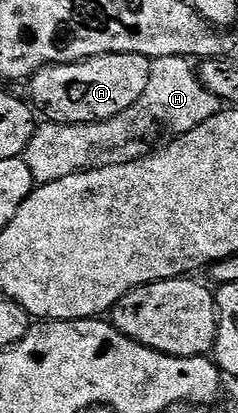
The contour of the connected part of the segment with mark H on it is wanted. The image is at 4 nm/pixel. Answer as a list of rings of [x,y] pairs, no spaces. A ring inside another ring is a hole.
[[[176,55],[157,57],[151,60],[149,86],[136,103],[125,109],[125,113],[117,113],[117,117],[109,117],[100,123],[40,122],[36,126],[33,141],[29,141],[21,158],[25,165],[29,165],[29,173],[33,173],[36,184],[61,181],[61,177],[88,170],[102,160],[99,158],[106,151],[115,151],[141,138],[158,123],[164,123],[175,135],[184,135],[189,133],[189,129],[197,129],[197,125],[209,121],[209,117],[220,110],[219,96],[209,93],[209,89],[201,85],[196,64],[191,59]]]

